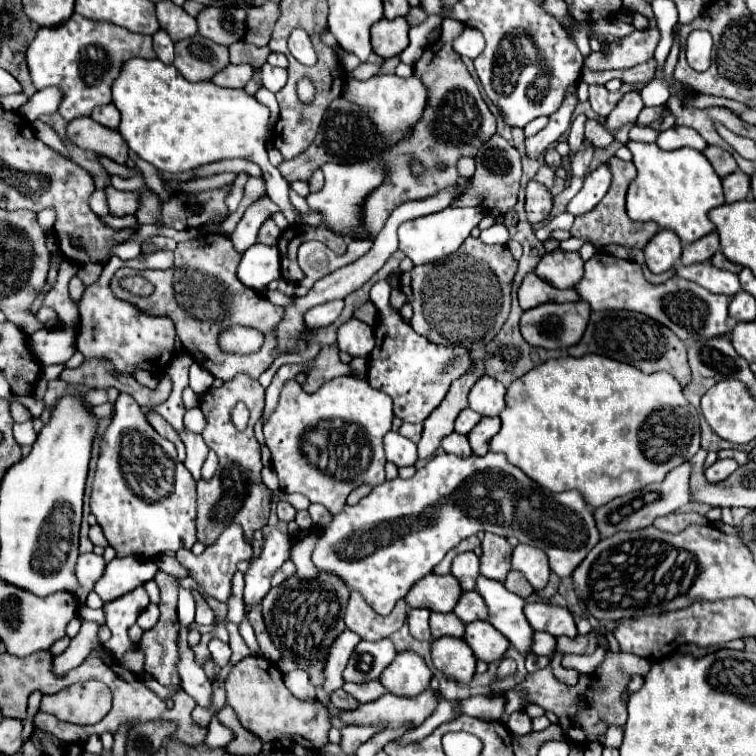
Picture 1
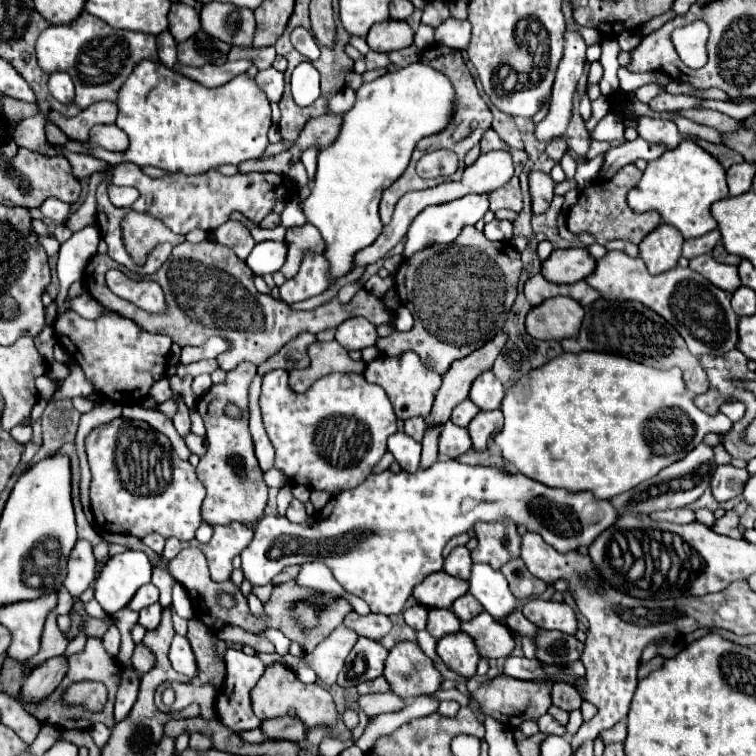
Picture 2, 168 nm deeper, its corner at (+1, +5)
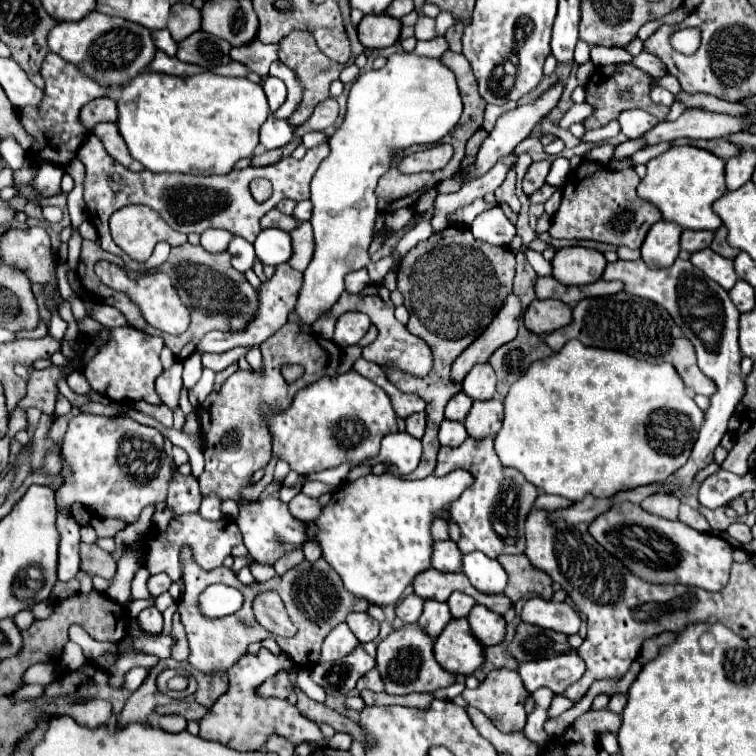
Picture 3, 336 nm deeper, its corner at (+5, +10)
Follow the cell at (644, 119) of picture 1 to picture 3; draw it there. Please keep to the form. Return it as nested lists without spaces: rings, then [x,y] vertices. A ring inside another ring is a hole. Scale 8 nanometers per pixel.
[[[652,88],[650,98],[652,98],[652,102],[656,102],[656,104],[664,104],[664,106],[672,106],[674,100],[676,100],[676,96],[674,96],[672,92],[668,92],[666,88]]]

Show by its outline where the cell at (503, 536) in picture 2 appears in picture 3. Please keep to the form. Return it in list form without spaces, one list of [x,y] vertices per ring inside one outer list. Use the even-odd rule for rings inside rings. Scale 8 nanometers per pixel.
[[[488,436],[484,440],[464,440],[458,448],[440,448],[438,464],[434,474],[448,474],[456,468],[470,470],[476,480],[468,492],[456,500],[450,508],[450,516],[458,522],[462,530],[462,538],[458,548],[462,554],[470,552],[484,552],[490,558],[498,558],[500,554],[522,554],[524,552],[524,520],[532,508],[532,502],[538,496],[534,484],[530,484],[516,468],[502,466],[500,458],[494,452],[494,440]]]

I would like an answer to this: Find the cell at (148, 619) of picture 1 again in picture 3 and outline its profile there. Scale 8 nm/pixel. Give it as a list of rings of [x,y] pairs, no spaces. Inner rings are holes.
[[[154,606],[142,610],[142,612],[138,614],[138,622],[140,622],[140,626],[142,626],[146,632],[150,632],[150,634],[162,632],[162,614],[160,614]]]

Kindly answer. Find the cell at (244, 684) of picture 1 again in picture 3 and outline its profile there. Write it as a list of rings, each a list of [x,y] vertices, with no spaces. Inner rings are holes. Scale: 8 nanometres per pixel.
[[[288,670],[276,672],[276,676],[268,678],[256,690],[256,694],[258,696],[264,696],[264,698],[286,698],[292,692],[294,692],[294,686],[292,686],[292,678],[290,678],[290,672]]]

